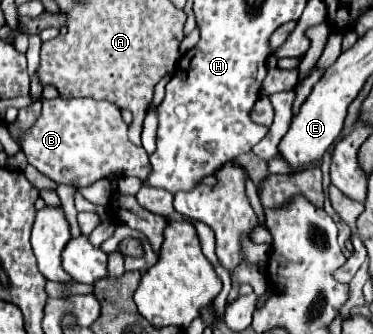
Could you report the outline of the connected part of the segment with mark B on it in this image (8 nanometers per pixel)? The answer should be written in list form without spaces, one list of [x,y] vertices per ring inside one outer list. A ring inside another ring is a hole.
[[[42,100],[42,114],[16,142],[26,154],[28,164],[56,184],[70,184],[74,188],[90,186],[108,176],[136,176],[142,180],[146,170],[150,170],[146,150],[128,140],[128,124],[122,120],[118,106],[106,100]]]

